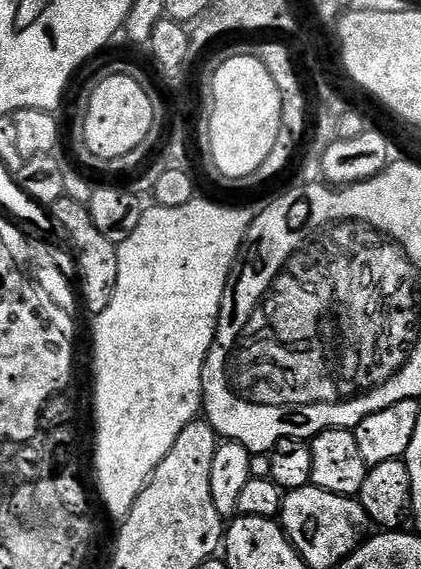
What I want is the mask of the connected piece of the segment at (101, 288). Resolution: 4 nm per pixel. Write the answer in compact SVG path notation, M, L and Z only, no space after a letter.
M64 195L52 203L50 214L55 226L65 227L72 238L72 247L76 250L76 267L80 270L79 298L80 295L84 298L84 307L89 311L89 316L100 315L106 309L106 305L110 305L110 297L114 297L114 289L118 285L117 244L112 243L110 237L98 233L98 229L94 229L94 217L90 217L86 203L79 203Z

